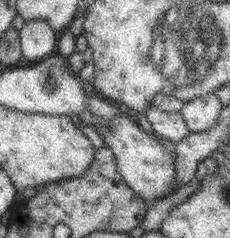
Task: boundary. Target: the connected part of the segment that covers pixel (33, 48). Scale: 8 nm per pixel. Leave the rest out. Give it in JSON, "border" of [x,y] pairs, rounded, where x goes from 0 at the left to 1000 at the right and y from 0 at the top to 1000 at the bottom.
{"border":[[[196,84],[109,88],[83,130],[91,214],[113,252],[174,256],[239,227],[239,130]]]}

